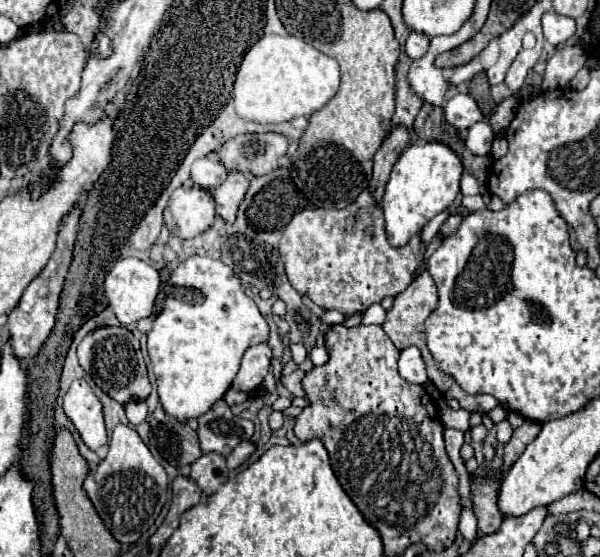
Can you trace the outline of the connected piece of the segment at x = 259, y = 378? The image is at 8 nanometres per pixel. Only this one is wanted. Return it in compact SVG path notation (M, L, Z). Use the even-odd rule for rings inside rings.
M265 343L249 347L241 359L241 369L231 387L245 393L257 389L269 371L269 363L271 363L271 349Z

